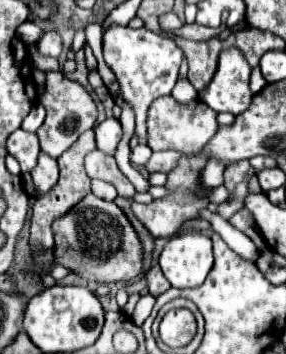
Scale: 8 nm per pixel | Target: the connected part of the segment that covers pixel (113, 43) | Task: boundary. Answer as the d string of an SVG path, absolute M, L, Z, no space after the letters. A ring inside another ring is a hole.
M111 24L103 32L103 58L105 58L107 66L117 74L123 98L133 106L135 116L137 116L135 134L139 136L141 142L145 142L147 110L149 110L151 102L157 100L159 96L171 94L171 90L177 82L177 76L179 76L183 52L175 44L175 40L159 36L147 28L133 30L129 26Z

